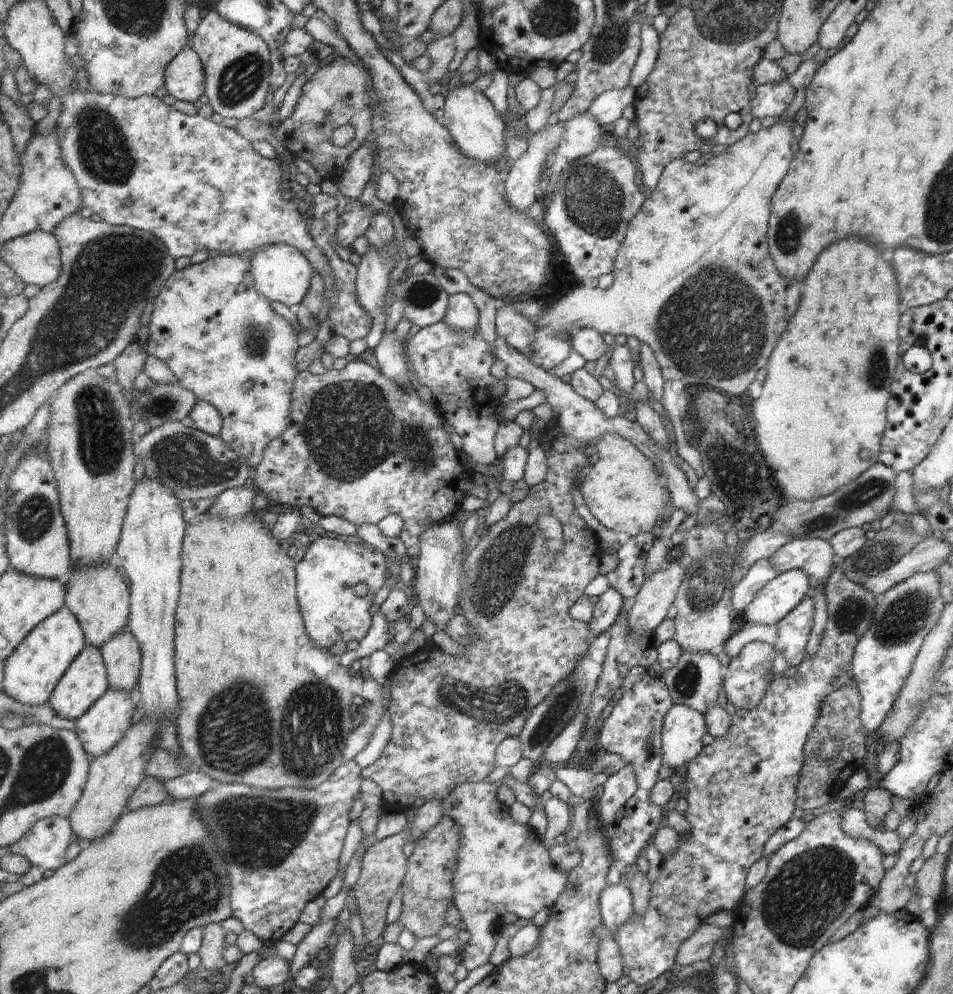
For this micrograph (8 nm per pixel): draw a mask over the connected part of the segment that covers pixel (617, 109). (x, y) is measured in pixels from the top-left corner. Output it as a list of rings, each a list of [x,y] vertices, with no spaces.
[[[633,85],[625,90],[610,90],[598,96],[588,111],[597,120],[597,124],[607,126],[619,120],[623,116],[623,110],[629,104],[634,104],[635,99],[636,88]]]

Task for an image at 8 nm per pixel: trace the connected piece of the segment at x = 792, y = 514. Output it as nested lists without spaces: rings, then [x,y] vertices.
[[[875,463],[853,482],[842,485],[833,494],[817,498],[817,500],[788,501],[773,514],[773,528],[765,528],[765,532],[787,534],[788,542],[803,539],[823,539],[828,541],[837,532],[848,528],[861,528],[864,523],[881,520],[885,514],[893,514],[897,510],[889,510],[889,504],[895,494],[895,474],[884,464]]]

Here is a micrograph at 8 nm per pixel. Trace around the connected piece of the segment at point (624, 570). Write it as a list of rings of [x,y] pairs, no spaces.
[[[645,532],[636,537],[623,538],[623,544],[616,552],[619,564],[614,571],[617,578],[612,587],[624,597],[639,594],[646,578],[647,554],[653,548],[656,537],[653,532]]]

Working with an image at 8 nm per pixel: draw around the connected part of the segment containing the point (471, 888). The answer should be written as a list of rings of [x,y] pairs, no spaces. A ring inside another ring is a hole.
[[[487,781],[479,783],[460,784],[443,801],[443,814],[453,816],[457,824],[461,824],[461,850],[457,856],[457,874],[453,879],[456,893],[456,908],[460,912],[464,928],[470,934],[467,944],[461,949],[462,964],[467,970],[491,963],[496,942],[493,939],[493,924],[503,918],[503,913],[511,912],[521,920],[531,920],[543,908],[552,909],[561,894],[568,887],[568,874],[553,864],[548,848],[545,848],[542,838],[537,836],[530,826],[515,822],[511,816],[509,804],[501,800],[499,784]]]

